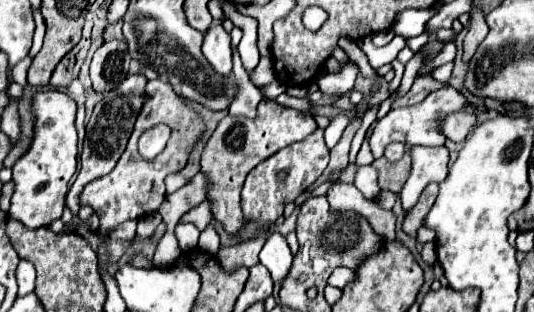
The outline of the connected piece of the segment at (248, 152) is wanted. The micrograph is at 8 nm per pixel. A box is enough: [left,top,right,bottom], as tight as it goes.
[200,101,316,235]

